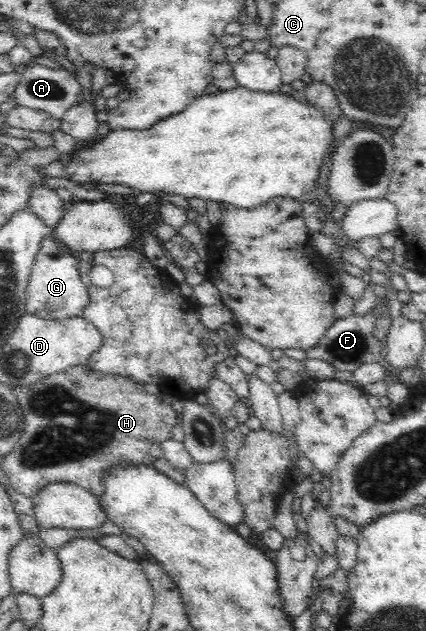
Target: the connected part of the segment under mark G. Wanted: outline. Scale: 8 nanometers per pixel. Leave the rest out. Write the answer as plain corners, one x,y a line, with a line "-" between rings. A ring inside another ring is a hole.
53,239
43,241
24,293
25,311
45,320
59,321
65,318
82,317
90,303
88,289
80,277
79,257

